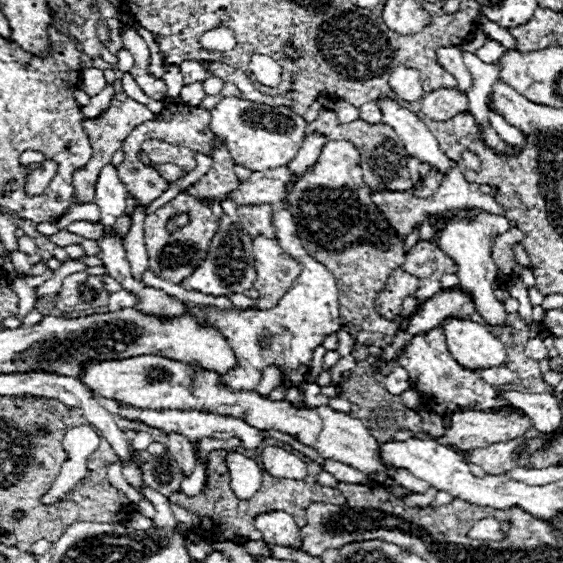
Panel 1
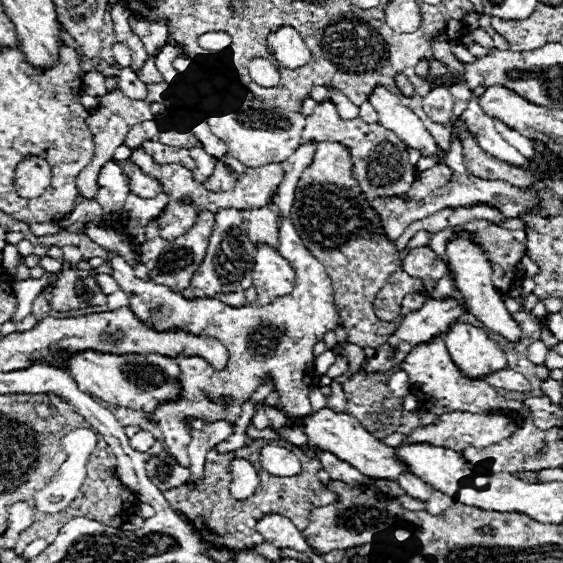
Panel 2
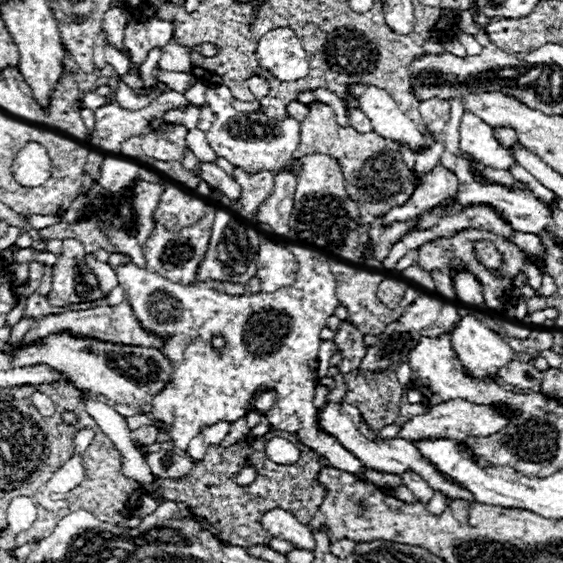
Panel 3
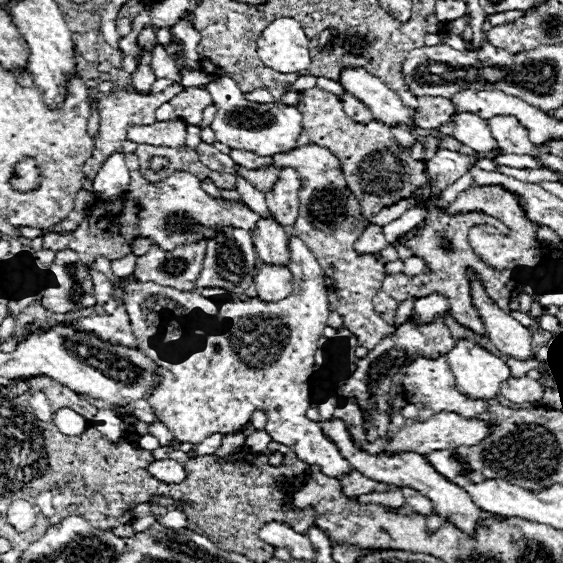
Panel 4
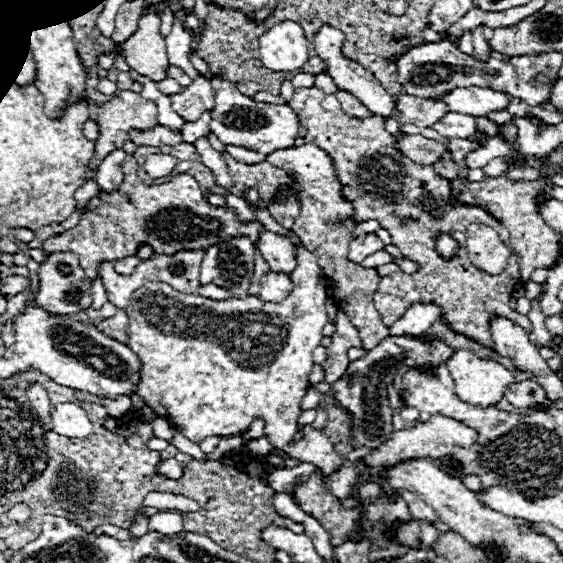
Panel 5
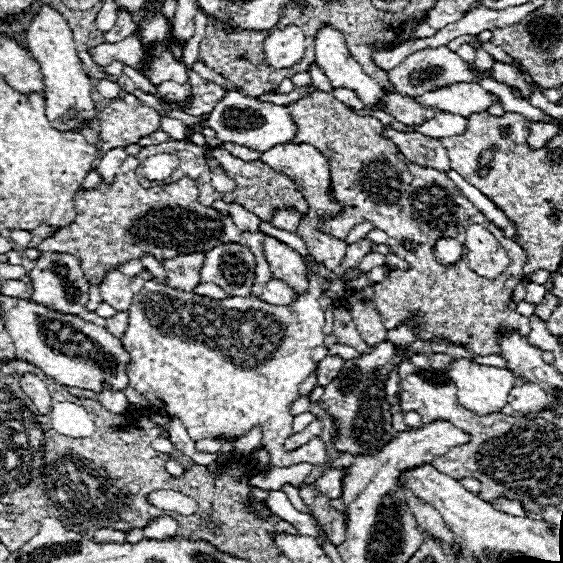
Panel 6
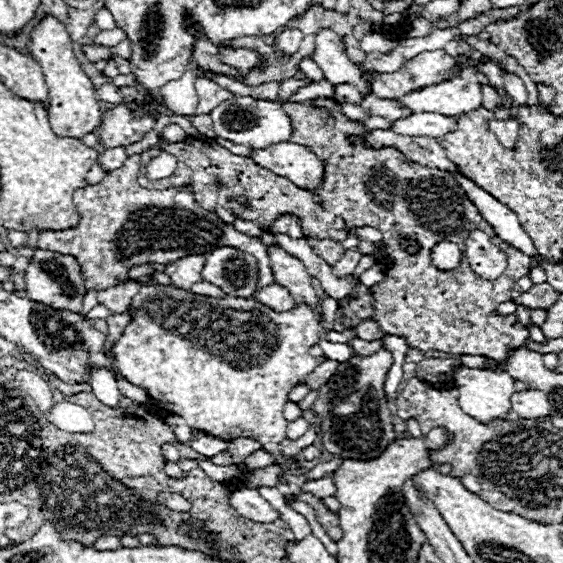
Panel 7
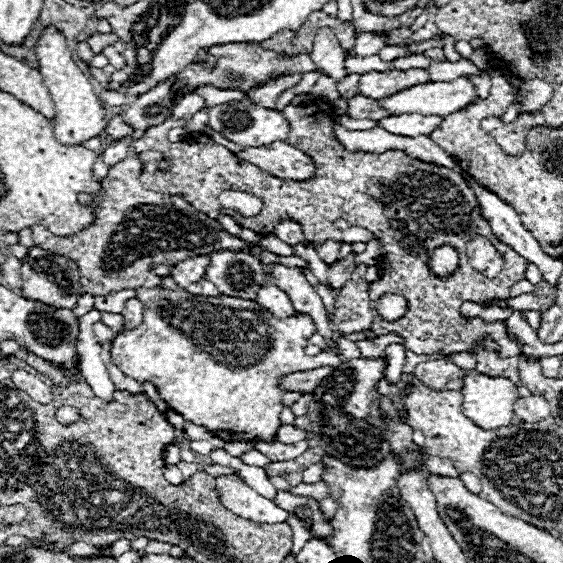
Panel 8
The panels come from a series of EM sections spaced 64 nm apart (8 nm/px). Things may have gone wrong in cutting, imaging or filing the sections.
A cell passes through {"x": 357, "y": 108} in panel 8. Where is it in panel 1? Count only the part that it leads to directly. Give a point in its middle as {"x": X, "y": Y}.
{"x": 441, "y": 105}

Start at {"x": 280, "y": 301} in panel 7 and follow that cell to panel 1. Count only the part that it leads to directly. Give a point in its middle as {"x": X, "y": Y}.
{"x": 275, "y": 273}

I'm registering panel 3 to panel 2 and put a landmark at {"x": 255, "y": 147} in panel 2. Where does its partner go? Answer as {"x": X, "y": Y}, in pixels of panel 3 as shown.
{"x": 251, "y": 159}

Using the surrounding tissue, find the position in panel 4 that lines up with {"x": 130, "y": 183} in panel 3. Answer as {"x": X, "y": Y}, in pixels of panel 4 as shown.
{"x": 125, "y": 196}

